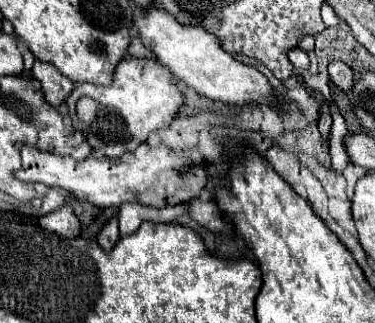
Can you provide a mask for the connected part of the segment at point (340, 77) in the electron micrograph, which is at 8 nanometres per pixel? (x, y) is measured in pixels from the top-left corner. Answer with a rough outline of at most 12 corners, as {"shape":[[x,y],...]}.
{"shape":[[339,60],[329,64],[331,82],[349,92],[353,88],[353,70]]}

